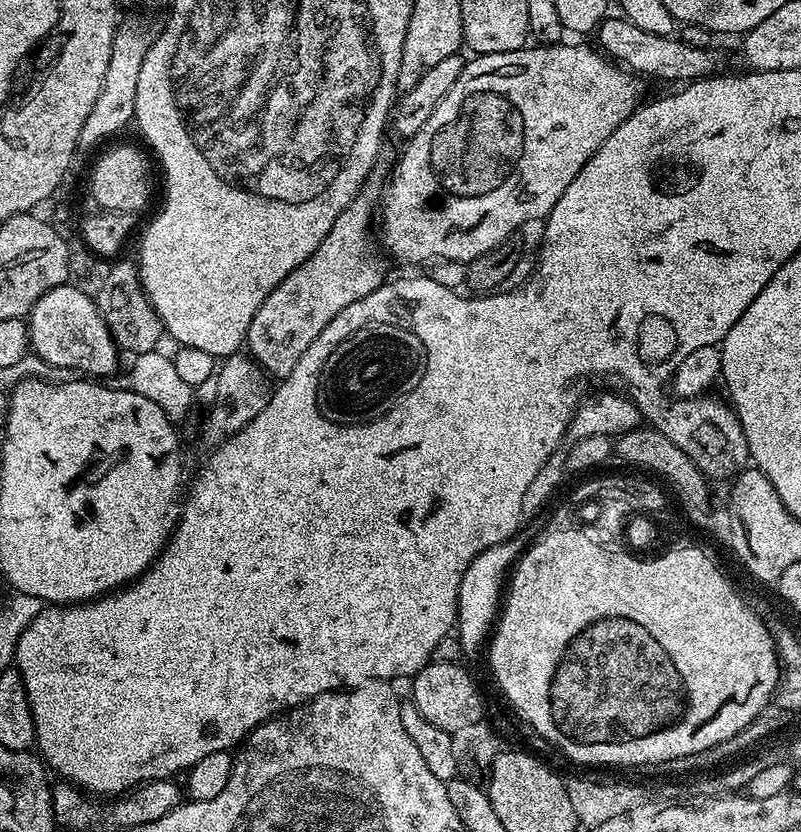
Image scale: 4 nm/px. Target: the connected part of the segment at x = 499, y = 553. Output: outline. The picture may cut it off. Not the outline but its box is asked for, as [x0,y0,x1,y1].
[456,533,530,659]

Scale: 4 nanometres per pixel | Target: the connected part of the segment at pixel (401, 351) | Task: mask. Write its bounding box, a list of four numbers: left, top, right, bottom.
[317,324,427,424]

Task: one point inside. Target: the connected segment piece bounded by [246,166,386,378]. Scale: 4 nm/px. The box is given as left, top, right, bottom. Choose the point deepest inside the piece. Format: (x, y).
(344, 268)

